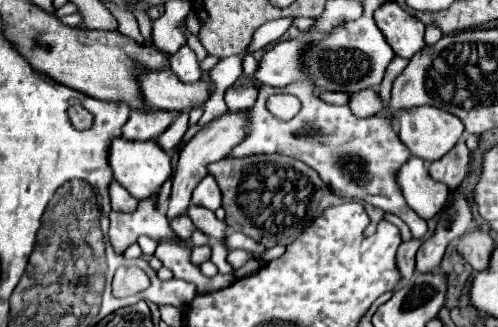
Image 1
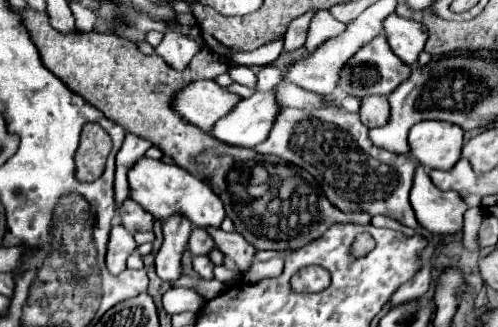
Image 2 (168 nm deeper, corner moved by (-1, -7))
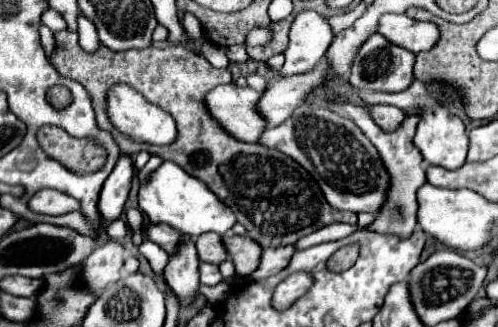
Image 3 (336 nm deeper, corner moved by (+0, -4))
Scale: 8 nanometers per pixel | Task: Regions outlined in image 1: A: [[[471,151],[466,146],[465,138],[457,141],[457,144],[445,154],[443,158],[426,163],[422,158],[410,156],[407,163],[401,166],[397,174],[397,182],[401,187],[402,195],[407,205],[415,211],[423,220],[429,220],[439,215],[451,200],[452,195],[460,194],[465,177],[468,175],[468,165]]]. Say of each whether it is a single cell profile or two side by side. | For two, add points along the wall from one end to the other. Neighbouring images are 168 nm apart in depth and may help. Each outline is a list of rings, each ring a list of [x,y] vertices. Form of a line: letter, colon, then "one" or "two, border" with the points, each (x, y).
A: two, border (427, 164), (428, 173), (437, 181), (444, 183), (451, 195)

